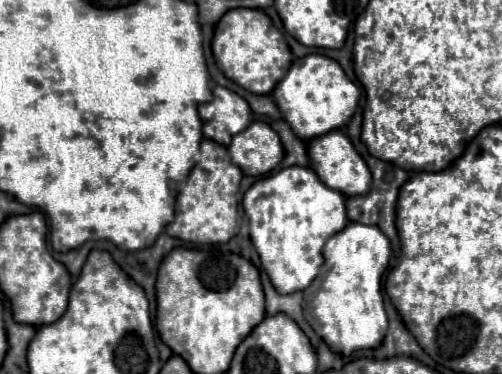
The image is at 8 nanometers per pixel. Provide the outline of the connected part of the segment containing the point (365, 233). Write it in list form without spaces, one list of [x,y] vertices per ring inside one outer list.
[[[350,222],[342,232],[334,234],[324,246],[324,264],[318,278],[304,290],[304,316],[314,332],[340,356],[350,356],[354,350],[376,348],[386,336],[388,318],[382,300],[382,274],[390,262],[390,242],[378,226]]]

